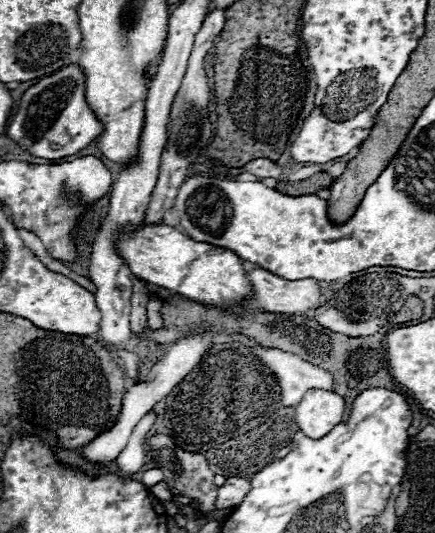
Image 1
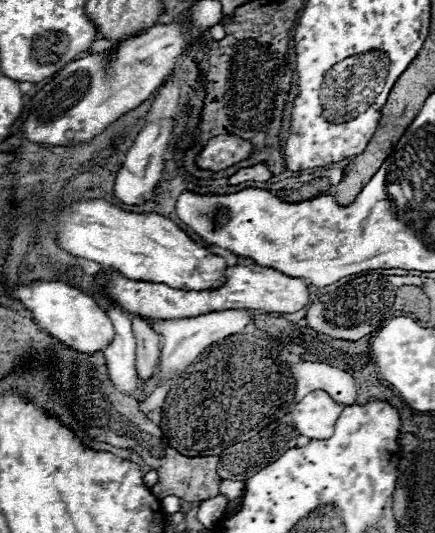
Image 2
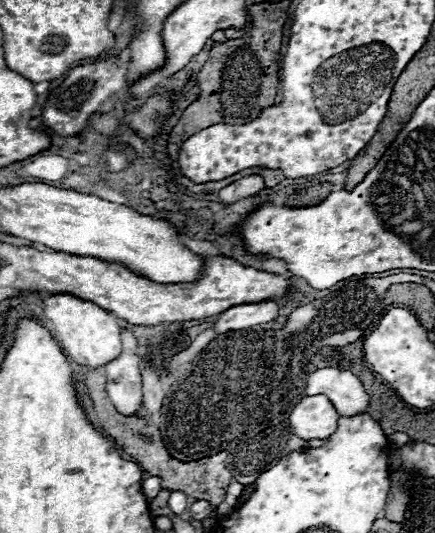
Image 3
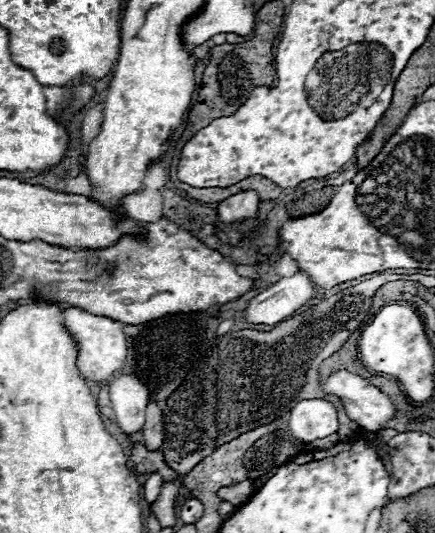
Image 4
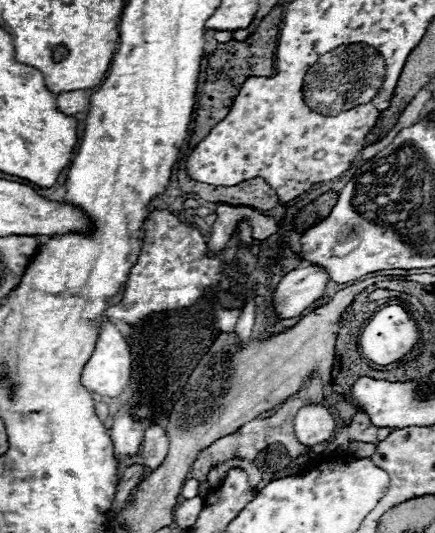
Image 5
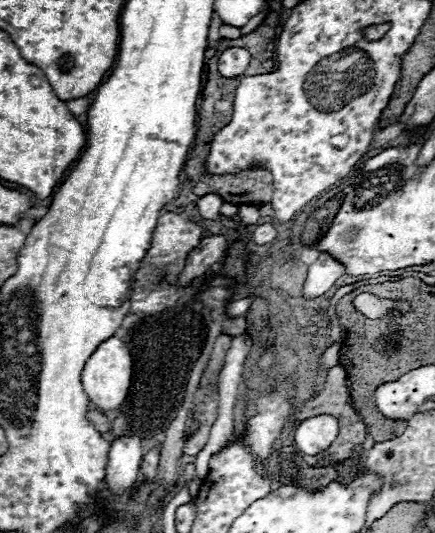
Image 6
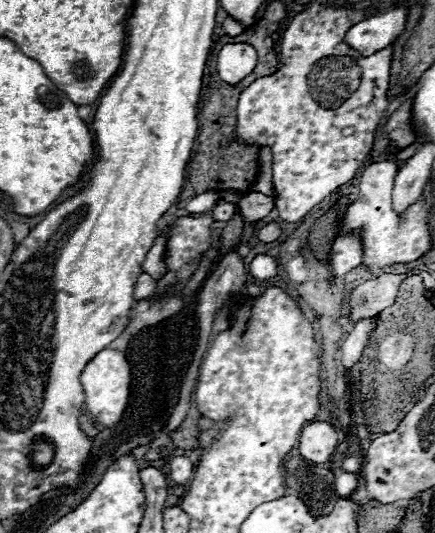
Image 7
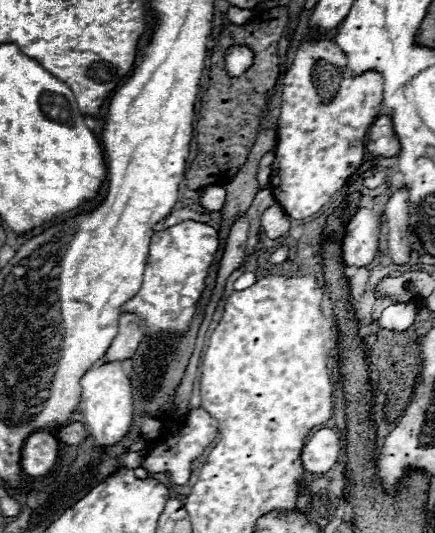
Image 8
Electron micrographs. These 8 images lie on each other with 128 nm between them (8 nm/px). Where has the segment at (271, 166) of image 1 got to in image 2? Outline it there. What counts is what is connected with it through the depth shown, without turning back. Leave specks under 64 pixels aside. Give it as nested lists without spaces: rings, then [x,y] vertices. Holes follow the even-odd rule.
[[[256,164],[252,168],[238,170],[234,176],[228,178],[228,184],[230,186],[236,186],[236,184],[242,184],[242,182],[266,182],[270,178],[272,178],[270,170],[264,164]]]

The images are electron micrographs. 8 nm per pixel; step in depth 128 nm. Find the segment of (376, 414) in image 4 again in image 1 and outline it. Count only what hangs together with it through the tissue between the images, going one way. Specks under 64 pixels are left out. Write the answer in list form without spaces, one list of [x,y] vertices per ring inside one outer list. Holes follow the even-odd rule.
[[[250,348],[262,364],[266,364],[278,378],[278,384],[282,388],[282,404],[284,406],[296,406],[306,390],[322,388],[322,390],[334,390],[334,378],[330,372],[322,370],[320,366],[314,366],[296,354],[282,352],[276,348]]]

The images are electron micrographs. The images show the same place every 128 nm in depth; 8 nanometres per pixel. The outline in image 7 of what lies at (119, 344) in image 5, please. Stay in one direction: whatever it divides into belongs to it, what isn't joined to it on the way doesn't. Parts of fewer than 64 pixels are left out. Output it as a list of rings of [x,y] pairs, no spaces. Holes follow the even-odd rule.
[[[104,348],[86,364],[86,368],[80,374],[80,382],[86,396],[84,406],[86,406],[88,416],[98,426],[104,426],[104,428],[116,426],[122,420],[122,414],[128,404],[128,394],[130,394],[130,364],[126,356],[118,350]]]

